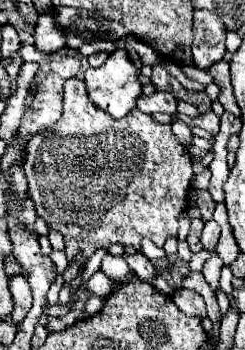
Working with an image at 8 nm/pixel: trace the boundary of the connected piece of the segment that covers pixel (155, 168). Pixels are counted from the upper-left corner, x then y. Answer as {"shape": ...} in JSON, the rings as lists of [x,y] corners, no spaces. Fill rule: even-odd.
{"shape":[[[69,79],[65,83],[61,119],[29,139],[25,175],[37,217],[45,219],[49,229],[63,235],[69,263],[73,263],[75,257],[81,261],[81,267],[85,267],[97,249],[107,249],[113,243],[123,247],[131,245],[141,251],[141,241],[151,239],[157,247],[163,247],[169,237],[177,237],[177,219],[185,211],[187,193],[193,187],[193,163],[189,151],[175,139],[171,125],[157,123],[139,109],[133,109],[123,119],[103,113],[103,109],[91,105],[81,79]]]}

